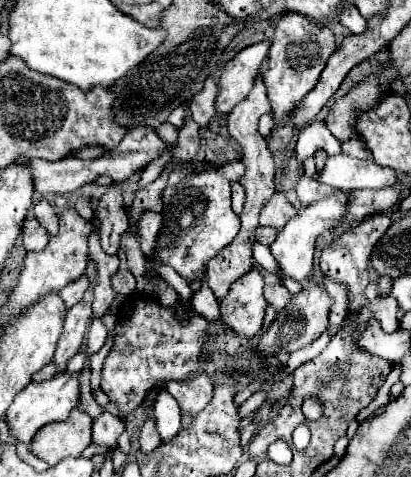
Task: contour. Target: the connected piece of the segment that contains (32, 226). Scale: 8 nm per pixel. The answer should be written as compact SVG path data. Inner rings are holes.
M35 218L23 220L21 236L23 236L25 250L31 250L31 252L41 252L49 242L49 234L45 232L45 228Z

